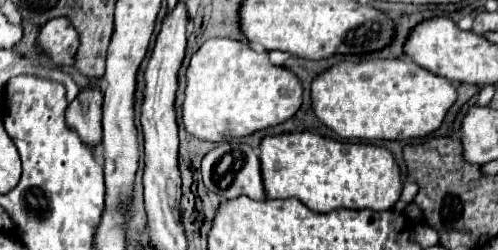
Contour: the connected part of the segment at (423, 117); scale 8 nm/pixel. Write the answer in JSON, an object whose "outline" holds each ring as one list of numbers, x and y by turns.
{"outline":[[406,57,404,59,376,59,376,61,362,61,362,63,342,61,312,81,314,113,318,115,322,123,326,123,344,139,406,141,406,139,426,137,442,125,456,97,458,97,458,91,454,83,418,67,412,59,406,59]]}

